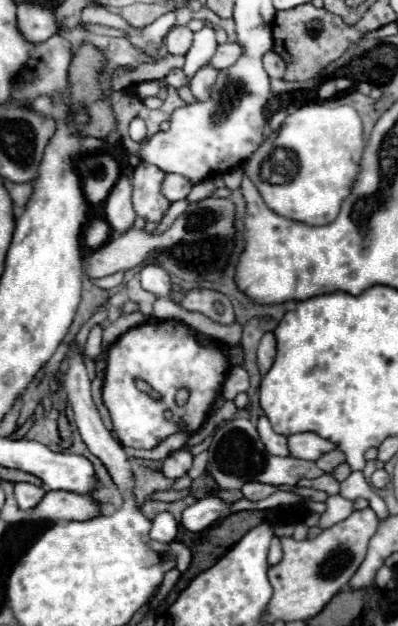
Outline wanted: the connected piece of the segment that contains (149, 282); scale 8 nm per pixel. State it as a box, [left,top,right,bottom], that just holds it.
[141,266,171,298]

